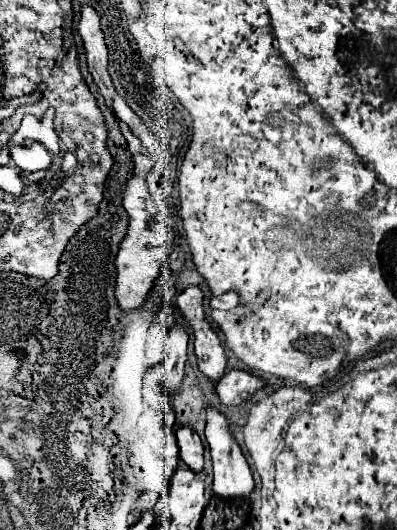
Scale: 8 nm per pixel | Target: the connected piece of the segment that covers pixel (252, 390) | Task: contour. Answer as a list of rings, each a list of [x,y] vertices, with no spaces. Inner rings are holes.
[[[234,369],[228,371],[216,385],[216,393],[222,405],[240,405],[256,395],[266,385],[266,381],[250,371]]]

